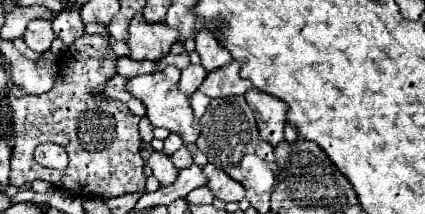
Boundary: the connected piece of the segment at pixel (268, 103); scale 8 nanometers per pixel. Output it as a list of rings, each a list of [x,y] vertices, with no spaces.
[[[254,88],[250,92],[246,92],[246,102],[258,118],[256,124],[258,124],[260,136],[266,142],[270,142],[272,146],[282,142],[288,106],[284,106],[284,102],[280,102],[272,94],[266,94],[266,92],[260,92],[260,90],[254,90]]]

